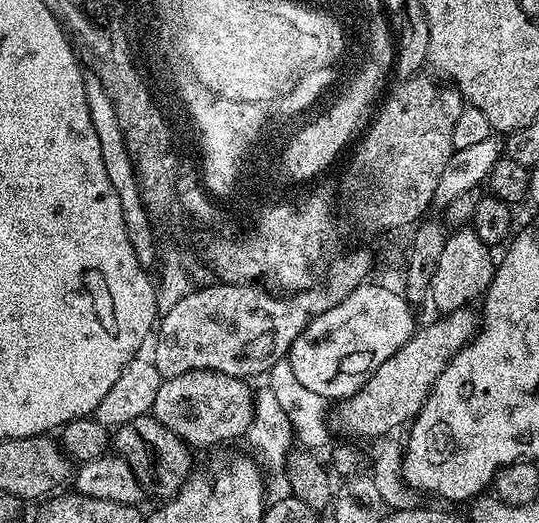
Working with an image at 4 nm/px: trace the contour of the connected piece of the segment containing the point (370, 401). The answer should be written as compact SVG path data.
M471 309L452 311L428 327L420 326L400 351L377 365L364 387L338 404L340 429L347 435L370 441L379 436L390 436L391 431L397 430L403 422L404 426L414 419L445 365L449 365L451 358L475 338L477 315L473 312Z

